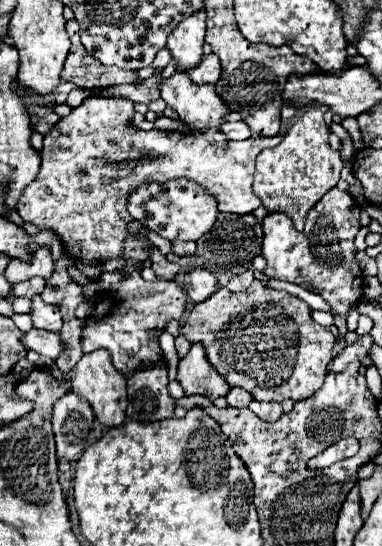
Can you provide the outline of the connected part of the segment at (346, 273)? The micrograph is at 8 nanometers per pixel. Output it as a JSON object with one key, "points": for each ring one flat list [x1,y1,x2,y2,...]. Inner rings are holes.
{"points":[[338,188,328,190,308,212,304,230,298,232,292,222,282,212,268,212,262,220,264,244,262,256,266,258,266,276,288,280,302,286,312,286,310,290,320,294,330,302,332,310,340,316,348,314,348,308,362,298,364,274,354,260,354,236,360,230,360,206,348,194]]}

